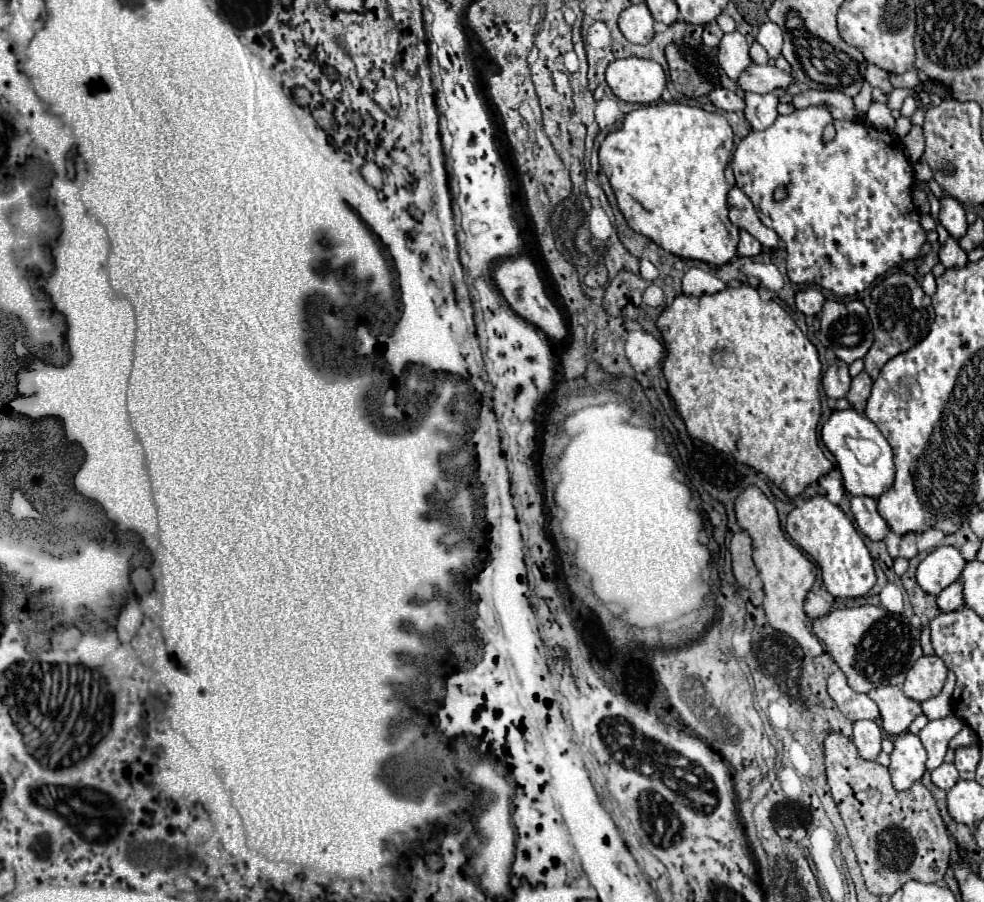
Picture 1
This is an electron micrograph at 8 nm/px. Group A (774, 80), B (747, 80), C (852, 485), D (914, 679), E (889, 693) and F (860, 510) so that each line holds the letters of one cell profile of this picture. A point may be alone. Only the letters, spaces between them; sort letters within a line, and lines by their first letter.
A B
C
D
E
F

